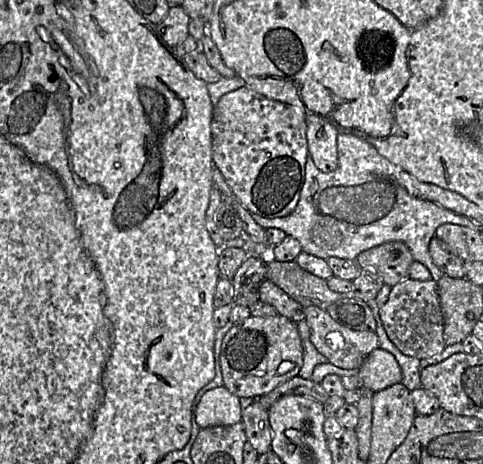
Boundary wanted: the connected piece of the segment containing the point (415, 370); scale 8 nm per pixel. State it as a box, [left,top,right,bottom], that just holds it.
[366,298,420,391]

